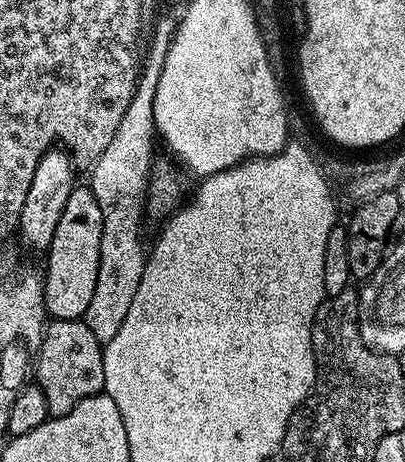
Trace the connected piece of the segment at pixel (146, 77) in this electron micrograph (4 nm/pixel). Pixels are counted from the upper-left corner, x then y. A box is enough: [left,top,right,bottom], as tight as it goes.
[85,16,179,345]

